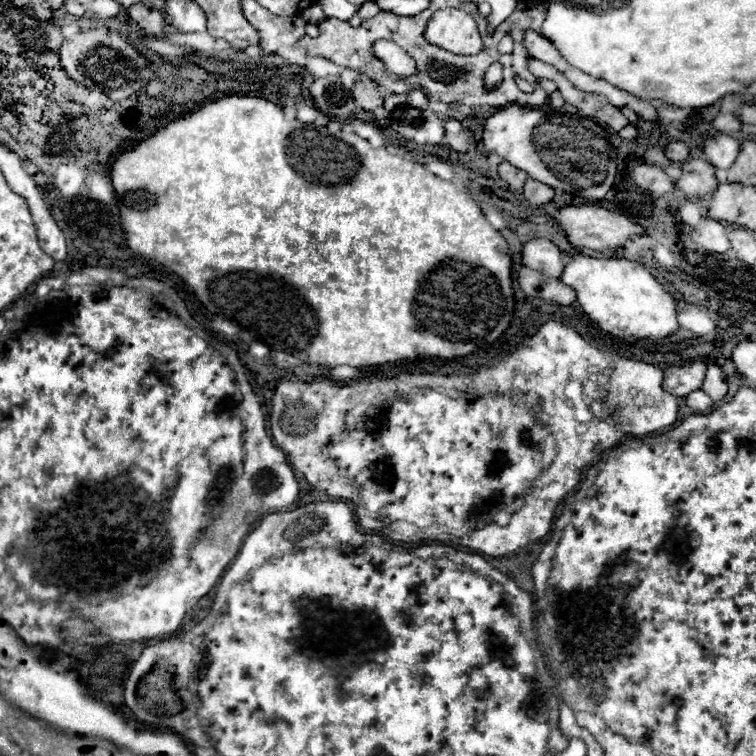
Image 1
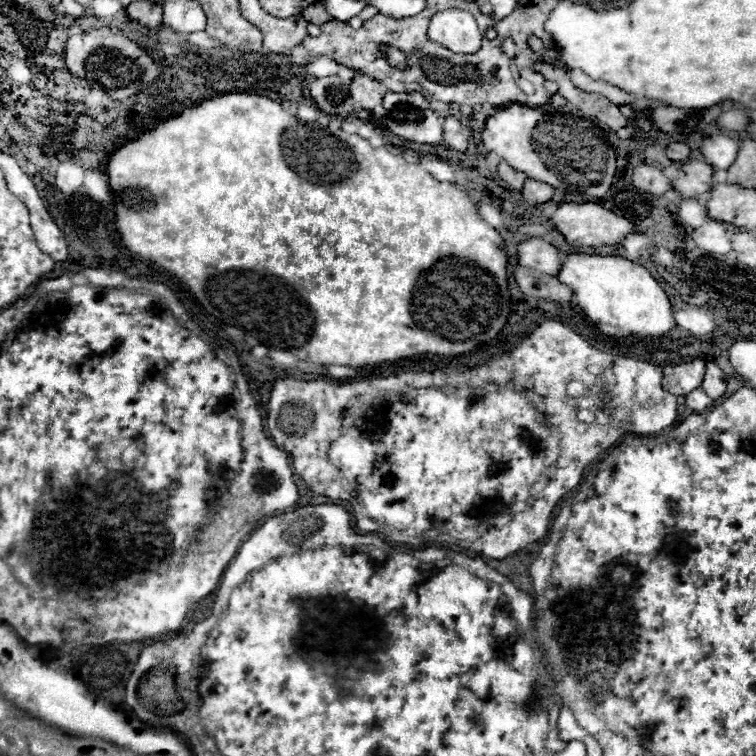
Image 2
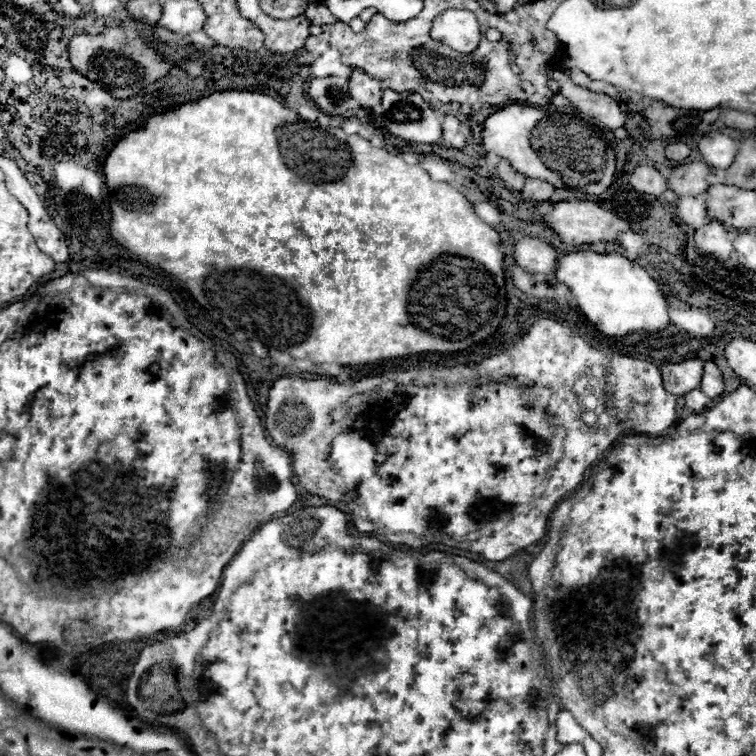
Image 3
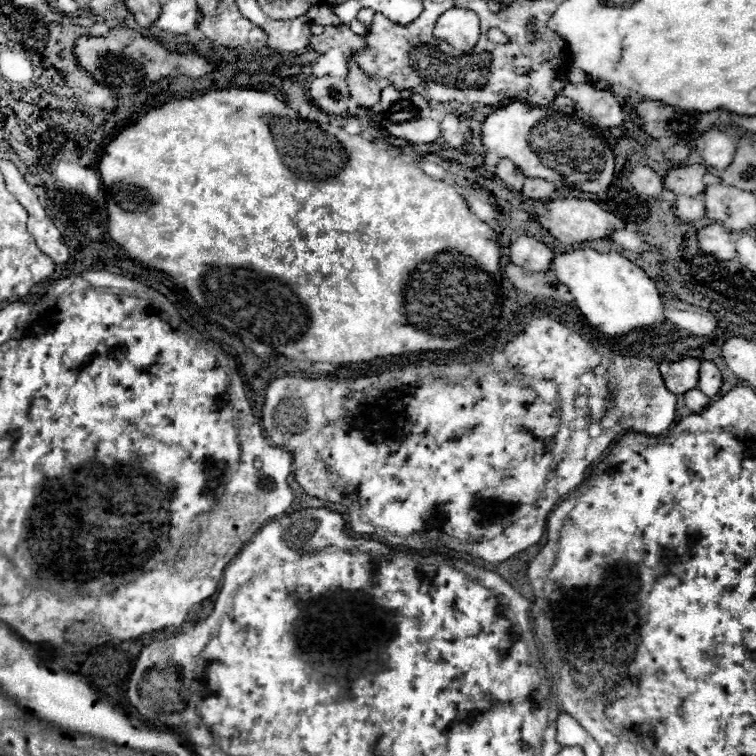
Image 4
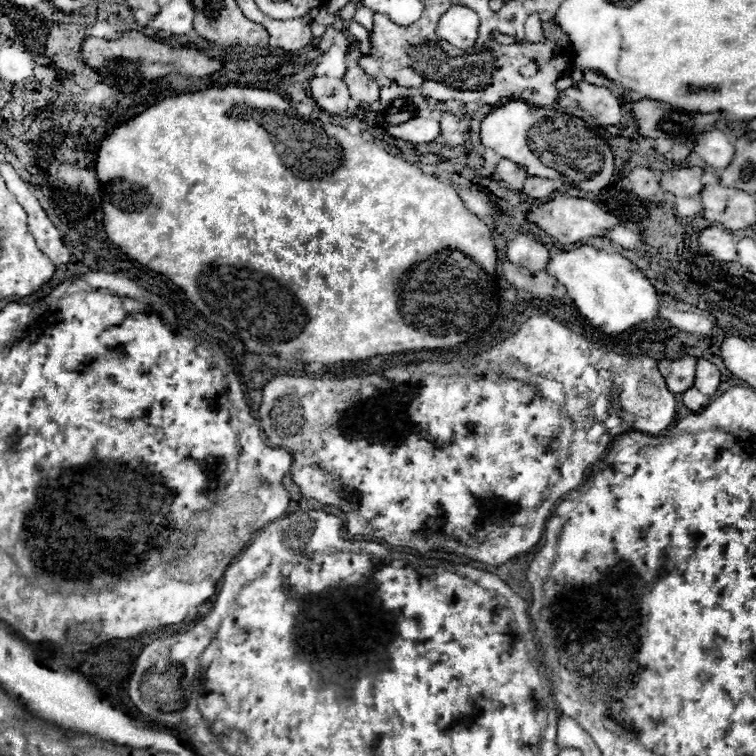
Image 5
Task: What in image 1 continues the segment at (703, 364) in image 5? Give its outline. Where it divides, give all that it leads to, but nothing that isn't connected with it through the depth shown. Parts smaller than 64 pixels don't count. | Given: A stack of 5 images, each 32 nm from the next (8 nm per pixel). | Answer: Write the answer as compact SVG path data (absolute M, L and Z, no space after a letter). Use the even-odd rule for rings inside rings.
M708 364L708 370L706 370L706 378L704 378L702 390L706 390L706 394L710 394L710 398L714 398L714 402L720 402L720 400L728 394L726 374L722 372L720 366Z

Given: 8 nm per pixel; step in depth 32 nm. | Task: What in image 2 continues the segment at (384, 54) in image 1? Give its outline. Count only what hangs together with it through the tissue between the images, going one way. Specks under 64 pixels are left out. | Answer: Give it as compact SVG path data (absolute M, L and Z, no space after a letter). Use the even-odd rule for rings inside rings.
M380 44L380 50L386 54L386 60L392 64L392 66L396 66L396 68L406 68L406 56L402 54L402 50L398 50L396 46L384 46L384 44Z

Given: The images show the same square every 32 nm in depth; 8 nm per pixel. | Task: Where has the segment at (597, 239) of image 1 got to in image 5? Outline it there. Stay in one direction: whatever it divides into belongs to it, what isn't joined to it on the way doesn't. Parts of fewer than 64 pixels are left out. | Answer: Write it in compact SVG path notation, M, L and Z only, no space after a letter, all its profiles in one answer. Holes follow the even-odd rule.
M560 194L548 202L544 202L540 208L532 210L528 214L528 220L534 222L536 226L540 226L548 236L556 238L560 244L576 244L582 242L586 238L596 238L596 236L604 236L604 232L612 226L618 226L620 220L608 212L604 212L598 204L594 204L592 200L586 198L574 198L574 196L566 196Z

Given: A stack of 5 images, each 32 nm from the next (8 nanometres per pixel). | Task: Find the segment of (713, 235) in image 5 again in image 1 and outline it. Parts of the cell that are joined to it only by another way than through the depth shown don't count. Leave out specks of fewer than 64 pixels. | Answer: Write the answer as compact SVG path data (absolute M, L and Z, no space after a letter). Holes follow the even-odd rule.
M704 218L698 226L694 226L692 240L708 252L726 252L730 248L728 230L720 222L710 218Z

